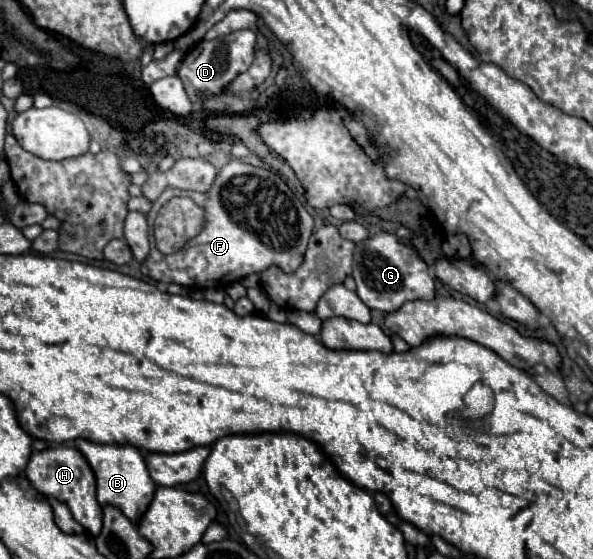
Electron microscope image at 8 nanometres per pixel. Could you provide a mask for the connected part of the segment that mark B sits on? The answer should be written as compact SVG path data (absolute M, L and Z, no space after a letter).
M77 440L77 448L87 458L89 466L97 478L97 502L101 506L115 506L119 508L133 526L139 526L149 502L155 494L155 482L149 476L145 458L135 446L113 446L113 444L95 444L89 440Z

